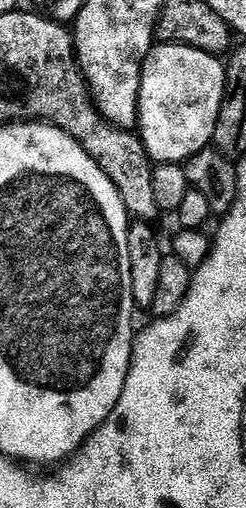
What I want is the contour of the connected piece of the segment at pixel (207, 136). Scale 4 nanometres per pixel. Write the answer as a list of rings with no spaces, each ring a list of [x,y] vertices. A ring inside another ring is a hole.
[[[159,44],[147,55],[139,89],[137,133],[143,139],[147,155],[155,164],[186,164],[202,154],[216,141],[223,107],[229,97],[229,70],[218,57],[197,48]]]

